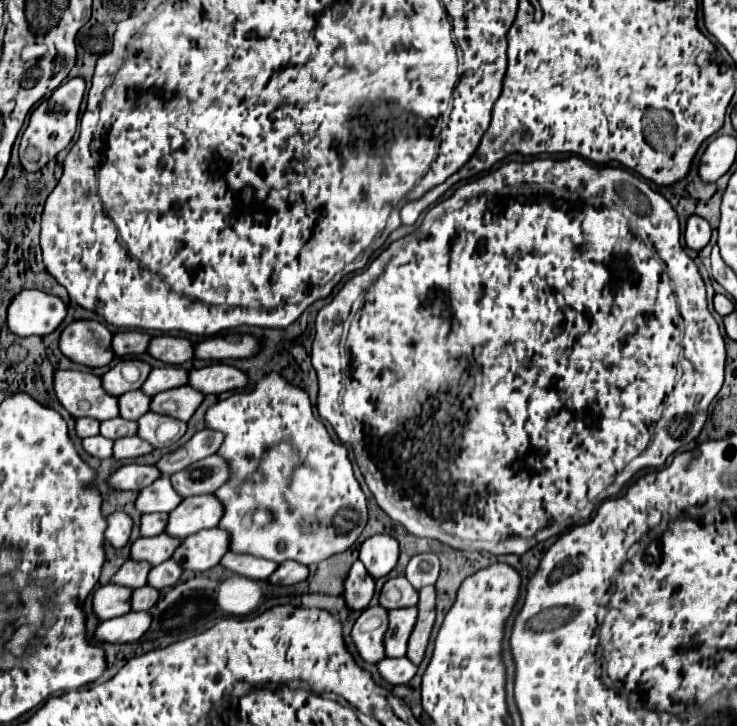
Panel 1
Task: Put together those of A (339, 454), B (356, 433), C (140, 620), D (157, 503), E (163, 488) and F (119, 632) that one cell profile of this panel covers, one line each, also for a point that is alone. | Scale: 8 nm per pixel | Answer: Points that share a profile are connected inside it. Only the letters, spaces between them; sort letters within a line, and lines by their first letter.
A
B
C F
D E

